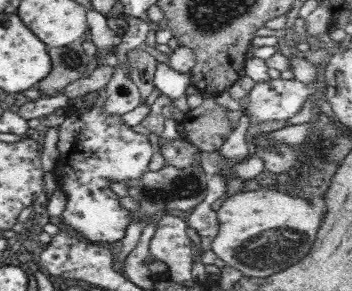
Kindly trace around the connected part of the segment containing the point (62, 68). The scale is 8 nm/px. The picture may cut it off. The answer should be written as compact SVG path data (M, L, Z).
M79 39L69 46L48 48L53 67L51 73L36 85L43 95L61 93L85 74L92 57L85 54L81 44Z

